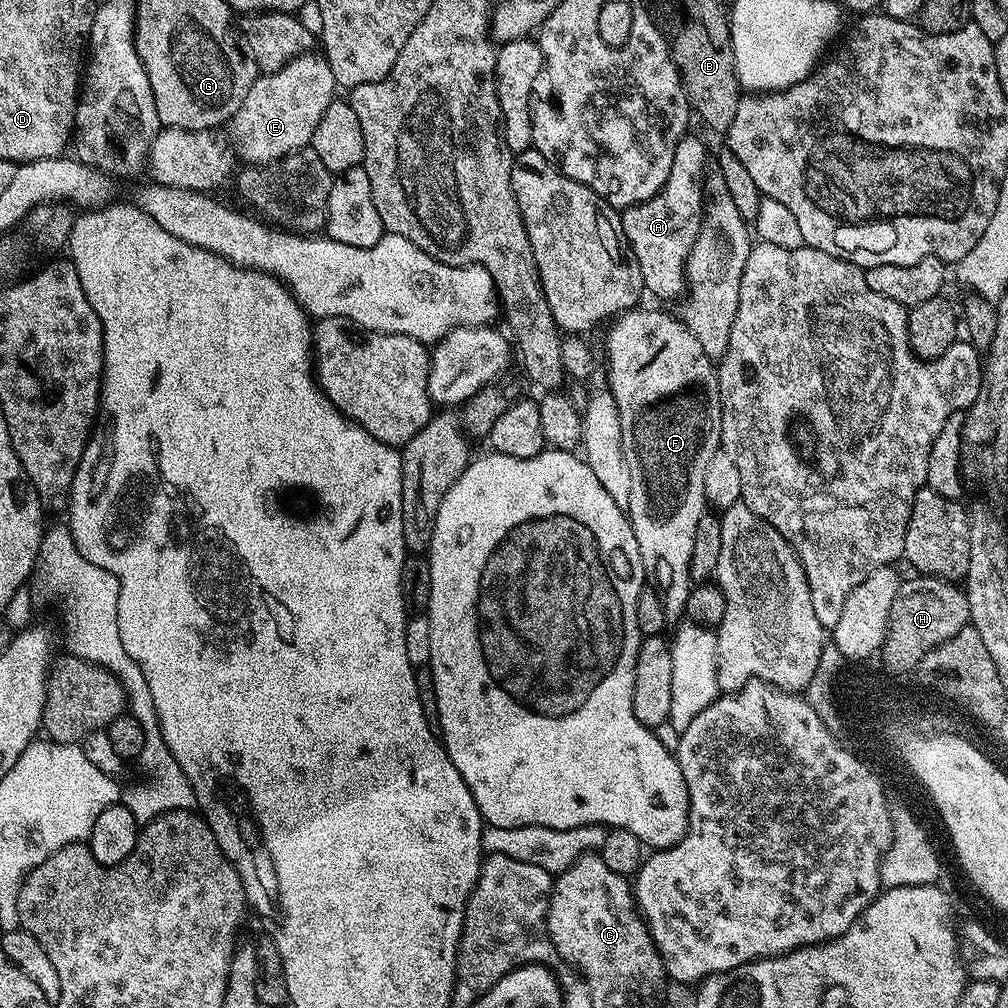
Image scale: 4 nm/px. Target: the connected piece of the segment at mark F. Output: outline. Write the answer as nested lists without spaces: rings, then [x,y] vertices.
[[[637,306],[631,312],[625,312],[615,321],[616,324],[608,332],[608,381],[606,387],[611,392],[614,402],[618,406],[620,425],[622,426],[622,450],[624,461],[630,470],[630,502],[626,509],[628,520],[634,530],[634,538],[638,542],[638,554],[644,563],[644,571],[650,577],[651,583],[664,600],[666,618],[669,622],[676,622],[685,615],[684,607],[688,595],[693,588],[690,578],[690,553],[694,551],[694,529],[698,527],[698,518],[706,514],[706,501],[702,478],[706,478],[706,465],[714,454],[721,451],[720,427],[722,426],[722,406],[720,405],[720,377],[713,357],[706,354],[702,342],[684,325],[684,321],[675,315],[667,316],[656,308]]]

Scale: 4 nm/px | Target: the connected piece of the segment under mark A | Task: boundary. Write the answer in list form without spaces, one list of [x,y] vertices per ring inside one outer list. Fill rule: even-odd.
[[[685,134],[674,150],[674,166],[670,166],[670,174],[662,186],[662,190],[654,198],[636,204],[632,208],[625,208],[622,212],[624,221],[624,236],[632,247],[634,258],[642,270],[644,287],[649,293],[661,296],[664,300],[672,300],[675,296],[683,297],[686,292],[684,267],[688,261],[690,250],[698,238],[700,228],[704,225],[704,209],[706,207],[706,171],[704,163],[708,154],[704,144],[693,134]]]

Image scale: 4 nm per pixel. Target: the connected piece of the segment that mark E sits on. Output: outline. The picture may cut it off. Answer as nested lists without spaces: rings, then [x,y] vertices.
[[[305,54],[294,58],[282,70],[266,72],[257,75],[254,86],[242,98],[242,106],[232,115],[230,121],[230,143],[239,159],[245,165],[255,166],[274,163],[284,156],[290,155],[297,149],[307,149],[312,142],[314,130],[322,114],[326,114],[326,106],[334,99],[338,92],[338,85],[334,74],[330,74],[330,66],[323,55]]]

